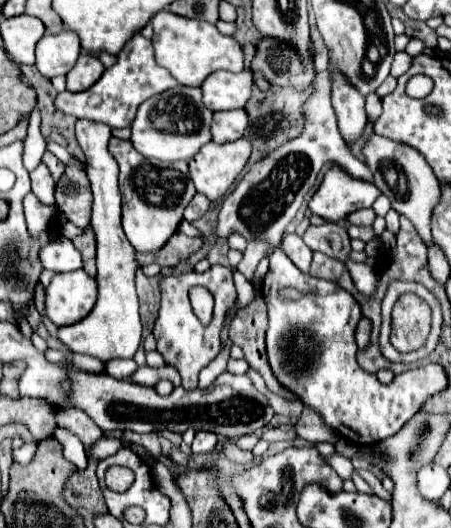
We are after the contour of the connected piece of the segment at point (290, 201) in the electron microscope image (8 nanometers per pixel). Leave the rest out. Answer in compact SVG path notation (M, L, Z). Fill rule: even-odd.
M329 70L315 76L315 92L307 100L305 106L305 128L303 134L291 142L285 142L279 146L279 150L273 150L267 158L259 160L251 166L251 170L243 176L243 180L237 184L237 188L231 192L231 196L225 198L219 216L217 216L217 238L227 238L231 232L241 234L247 242L251 240L265 240L269 244L269 250L265 258L259 262L253 277L253 285L259 286L269 270L269 256L275 252L275 248L281 244L287 224L297 214L305 194L315 184L315 178L323 164L337 162L339 166L347 168L349 174L355 178L363 178L371 182L371 172L367 166L357 160L348 149L347 144L340 135L335 112L331 106L331 82L329 82Z

